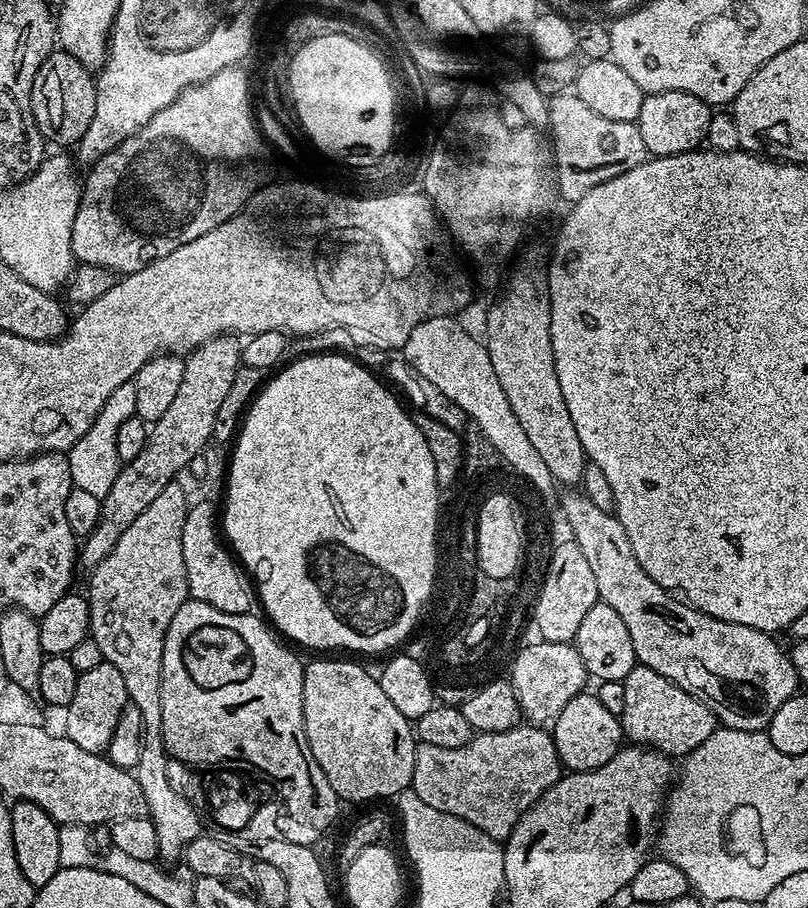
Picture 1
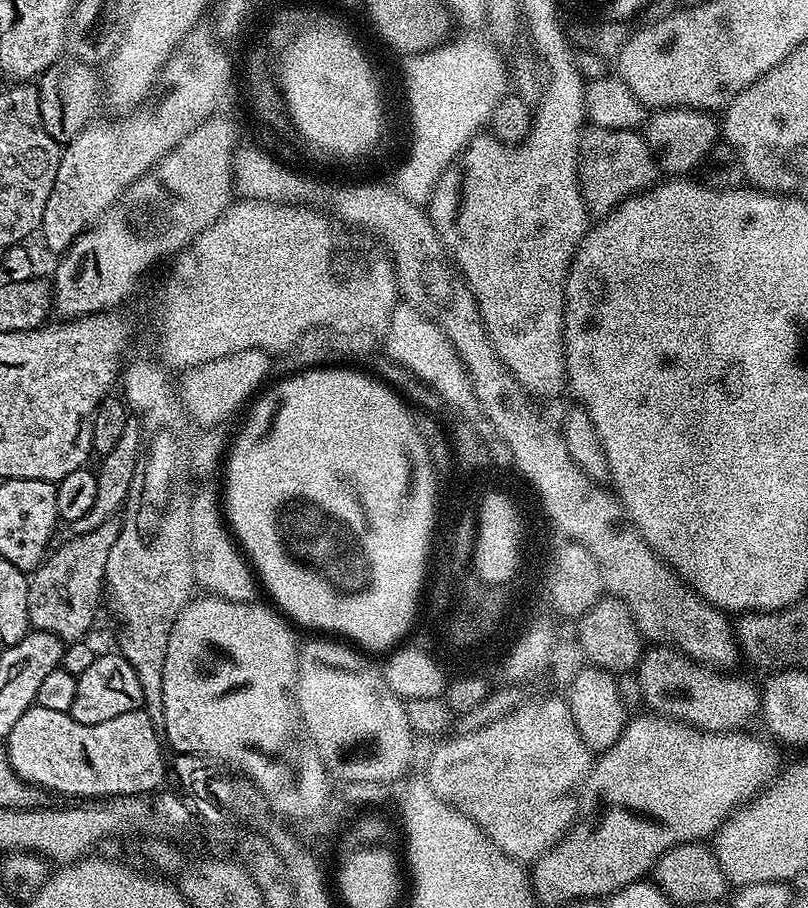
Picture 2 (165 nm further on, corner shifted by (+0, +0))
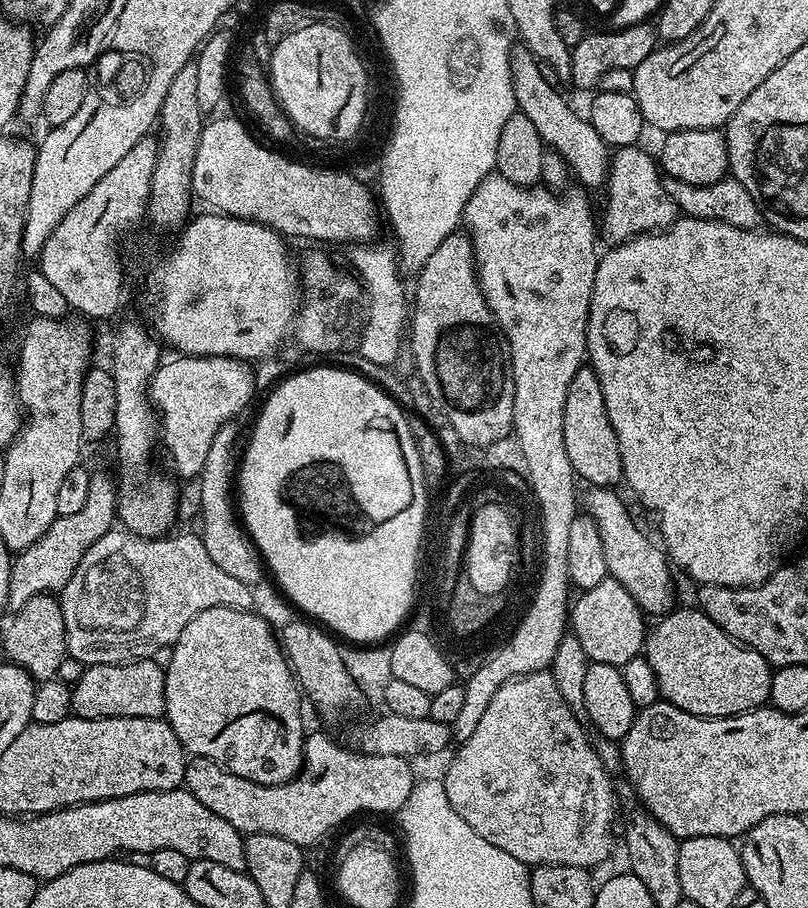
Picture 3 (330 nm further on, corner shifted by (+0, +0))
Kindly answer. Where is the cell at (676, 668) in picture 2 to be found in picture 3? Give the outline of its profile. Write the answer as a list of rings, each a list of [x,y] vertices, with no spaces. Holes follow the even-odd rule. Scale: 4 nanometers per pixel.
[[[673,607],[667,614],[661,615],[656,625],[647,629],[644,638],[643,656],[650,662],[651,668],[654,670],[655,676],[658,677],[658,690],[661,697],[667,700],[669,704],[678,706],[682,710],[686,710],[695,716],[737,716],[743,712],[749,712],[755,708],[763,708],[769,703],[768,695],[770,694],[770,682],[772,681],[772,673],[774,671],[771,664],[766,662],[766,658],[762,658],[762,654],[758,654],[753,648],[747,648],[745,644],[740,644],[734,638],[727,636],[721,628],[714,626],[714,622],[710,622],[710,618],[706,618],[706,614],[701,612],[699,607],[692,608]]]

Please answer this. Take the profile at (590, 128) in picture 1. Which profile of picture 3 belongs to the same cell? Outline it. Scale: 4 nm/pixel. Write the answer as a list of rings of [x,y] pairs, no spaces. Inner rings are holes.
[[[643,147],[617,148],[608,161],[606,189],[608,201],[604,217],[598,220],[598,236],[608,248],[617,248],[645,232],[659,232],[678,219],[676,203],[666,194],[664,176],[655,155],[643,152]]]

